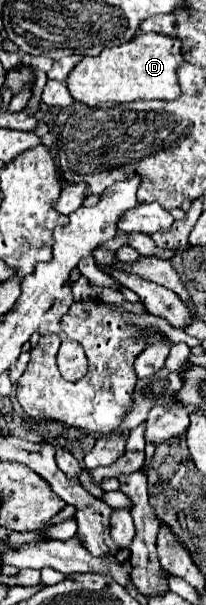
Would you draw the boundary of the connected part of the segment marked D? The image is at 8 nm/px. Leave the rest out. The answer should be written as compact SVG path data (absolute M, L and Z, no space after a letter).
M137 33L131 41L103 49L97 57L83 57L67 77L67 89L75 101L97 105L103 101L129 103L137 99L175 99L181 89L175 69L183 63L181 41L155 33Z

